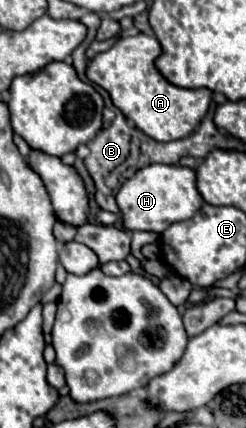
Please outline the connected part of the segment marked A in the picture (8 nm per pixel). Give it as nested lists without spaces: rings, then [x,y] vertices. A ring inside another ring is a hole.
[[[144,33],[134,37],[120,37],[112,49],[98,53],[88,65],[88,79],[96,85],[104,87],[112,103],[134,121],[134,125],[152,137],[154,141],[176,141],[188,137],[204,119],[210,103],[210,89],[184,89],[176,87],[162,77],[156,69],[154,61],[160,57],[162,47],[156,37],[148,37]]]

